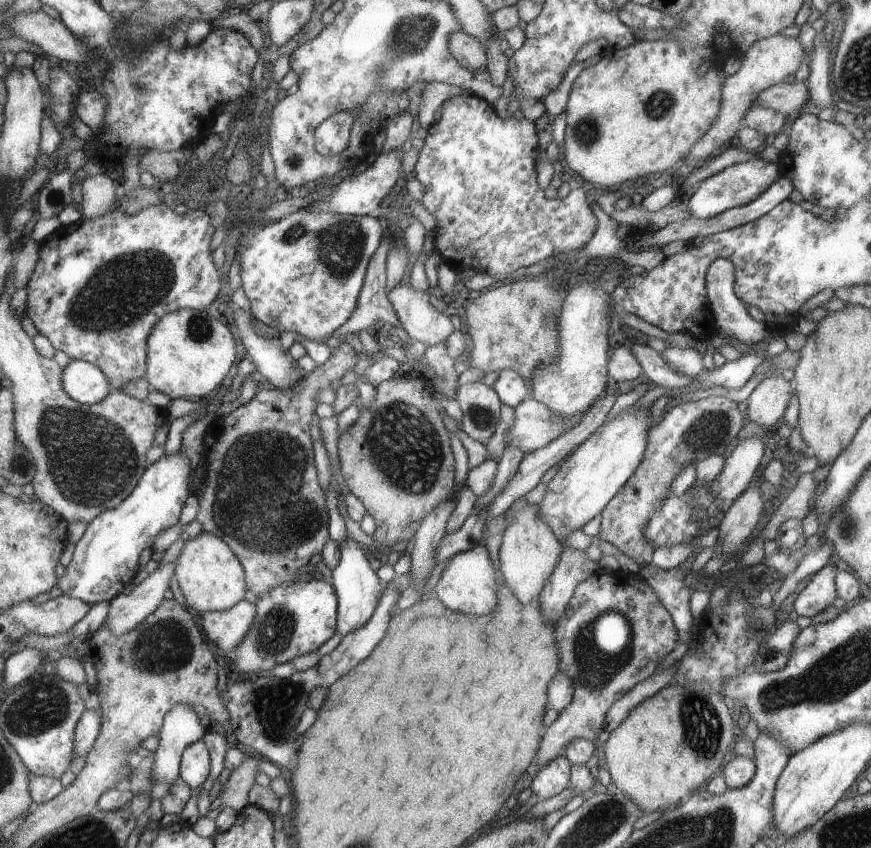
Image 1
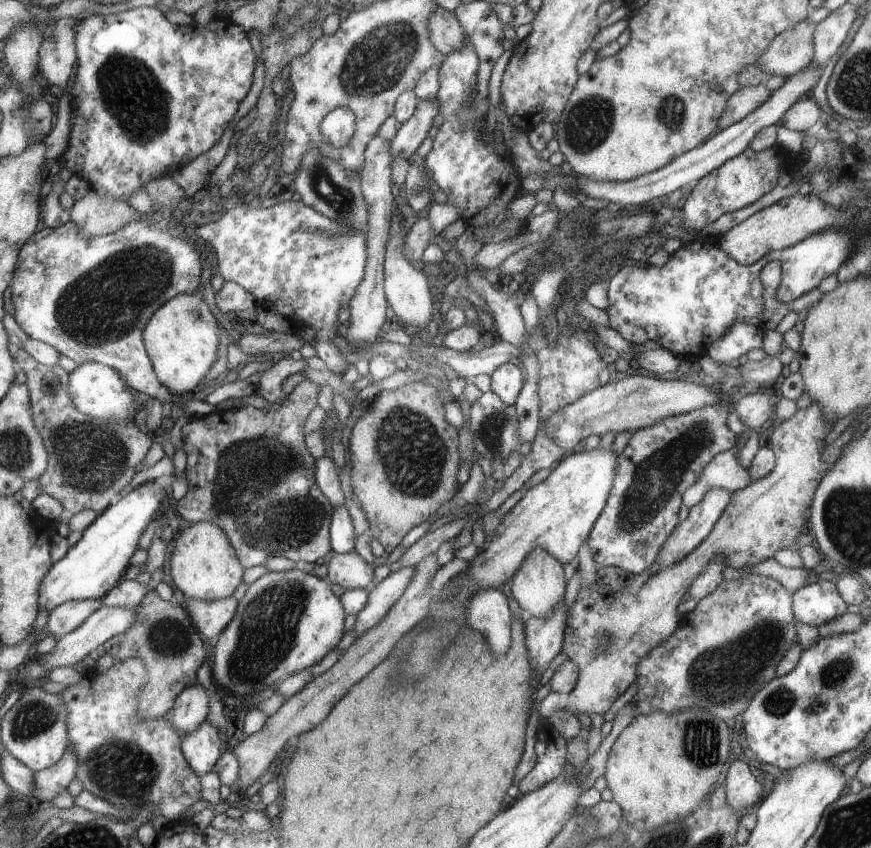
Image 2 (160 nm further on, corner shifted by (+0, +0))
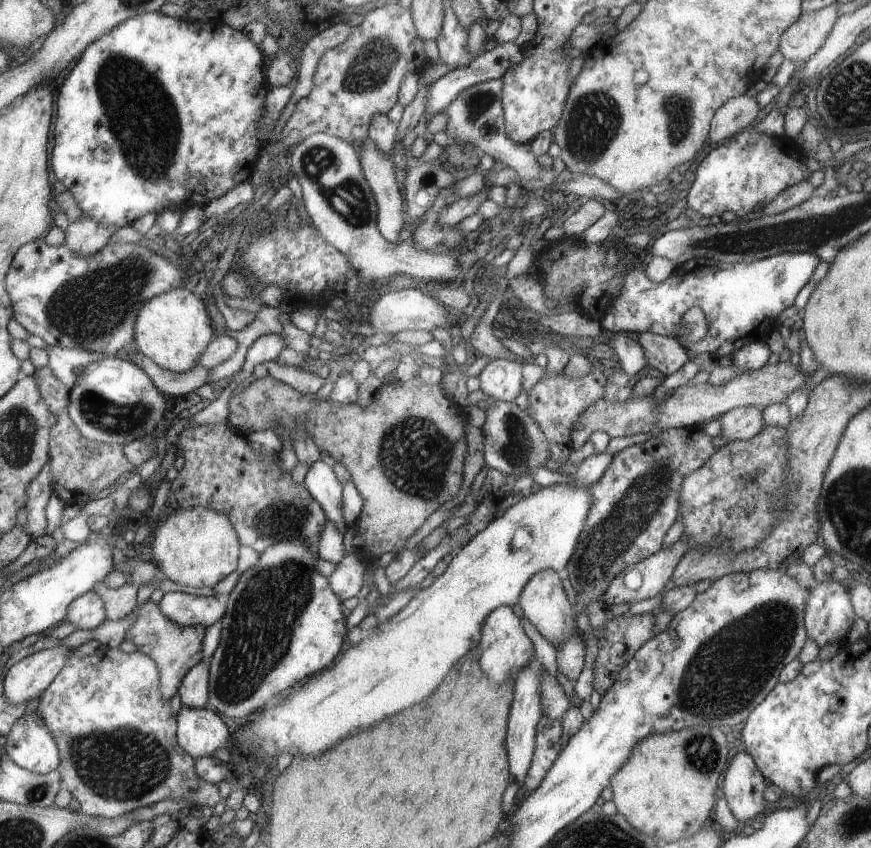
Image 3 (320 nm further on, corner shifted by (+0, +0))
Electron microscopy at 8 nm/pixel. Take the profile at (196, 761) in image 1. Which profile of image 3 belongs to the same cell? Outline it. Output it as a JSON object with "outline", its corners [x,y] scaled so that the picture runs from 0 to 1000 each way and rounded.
{"outline":[[[204,831],[206,879],[222,895],[241,893],[250,882],[261,881],[264,862],[253,844],[237,834]]]}

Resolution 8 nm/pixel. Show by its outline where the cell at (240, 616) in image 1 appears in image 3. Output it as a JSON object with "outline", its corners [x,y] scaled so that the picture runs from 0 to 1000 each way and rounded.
{"outline":[[[192,698],[183,709],[184,719],[200,735],[217,739],[246,737],[261,722],[248,703],[233,704],[208,698]]]}

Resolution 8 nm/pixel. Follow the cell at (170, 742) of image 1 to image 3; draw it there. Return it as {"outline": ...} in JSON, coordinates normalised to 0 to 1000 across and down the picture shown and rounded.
{"outline":[[[231,779],[210,800],[203,828],[217,834],[237,834],[241,823],[241,781]]]}

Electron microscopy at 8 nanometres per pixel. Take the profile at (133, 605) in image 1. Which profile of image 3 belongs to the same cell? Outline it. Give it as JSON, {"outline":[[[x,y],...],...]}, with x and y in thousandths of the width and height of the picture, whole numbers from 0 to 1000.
{"outline":[[[75,762],[57,763],[20,781],[5,802],[5,821],[8,828],[22,831],[48,820],[71,792],[82,767]]]}

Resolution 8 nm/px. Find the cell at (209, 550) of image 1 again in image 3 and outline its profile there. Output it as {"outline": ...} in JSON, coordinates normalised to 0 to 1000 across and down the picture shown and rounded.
{"outline":[[[200,594],[189,610],[176,619],[171,643],[172,653],[191,683],[220,693],[245,693],[271,672],[276,642],[261,606],[233,597],[210,600]]]}

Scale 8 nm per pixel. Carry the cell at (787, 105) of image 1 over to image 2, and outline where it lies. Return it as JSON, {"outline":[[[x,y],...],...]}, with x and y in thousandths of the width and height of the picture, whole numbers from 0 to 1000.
{"outline":[[[877,97],[869,103],[852,103],[846,106],[835,120],[835,127],[825,143],[824,154],[856,139],[858,134],[866,132],[882,118],[885,108],[877,101]]]}

